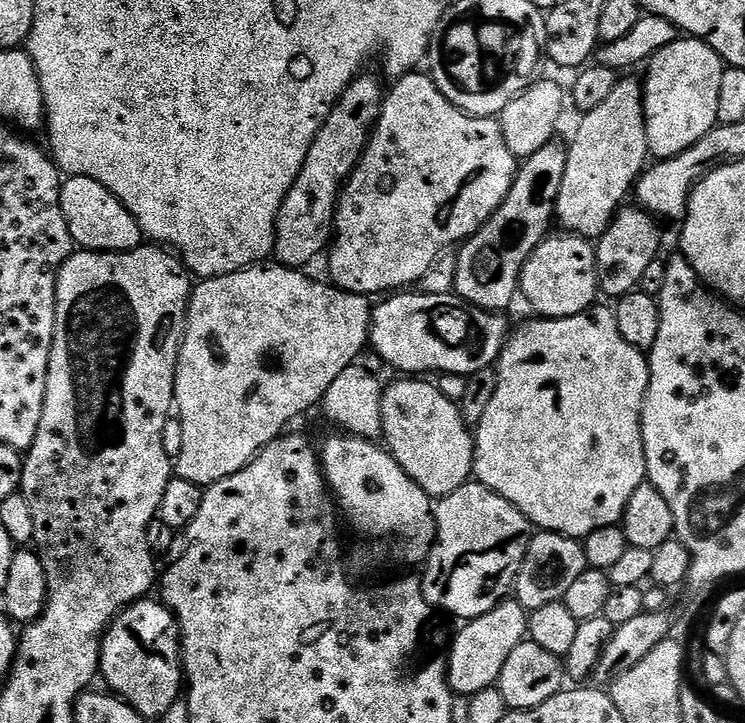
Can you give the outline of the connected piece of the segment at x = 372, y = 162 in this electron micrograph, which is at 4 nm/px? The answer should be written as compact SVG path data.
M413 70L407 76L399 77L393 84L396 85L387 89L384 105L380 108L380 116L377 118L376 126L368 138L368 146L340 193L336 205L334 243L327 253L327 256L329 255L328 272L332 275L330 277L331 283L343 292L357 292L358 295L369 298L375 297L375 292L392 294L397 290L419 285L421 278L426 274L426 270L430 270L430 266L434 266L434 262L445 250L451 249L448 248L451 244L453 246L463 244L494 215L498 206L502 206L506 194L510 194L510 186L514 182L518 167L518 157L510 154L510 146L506 146L506 142L502 138L499 119L487 116L470 116L461 108L455 108L438 90L438 86L432 81L431 75L420 70Z

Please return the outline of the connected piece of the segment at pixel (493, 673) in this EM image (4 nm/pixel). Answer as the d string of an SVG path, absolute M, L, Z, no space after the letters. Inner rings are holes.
M505 598L494 606L494 610L463 625L464 629L451 641L448 654L448 684L457 697L471 698L499 681L502 666L506 666L506 658L510 658L510 654L514 654L514 650L518 650L518 646L523 644L527 637L529 615L528 609L522 607L515 598Z

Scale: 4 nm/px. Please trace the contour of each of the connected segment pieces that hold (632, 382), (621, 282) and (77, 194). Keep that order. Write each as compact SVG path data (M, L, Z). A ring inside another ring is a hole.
M593 306L587 312L582 314L574 314L570 318L531 318L525 324L520 324L511 329L510 335L504 349L500 352L500 359L496 361L494 367L496 369L496 389L494 390L494 398L490 398L490 406L486 406L486 414L482 414L479 424L474 428L474 439L476 442L476 463L474 465L474 476L481 484L485 484L490 490L494 490L502 498L506 498L506 502L510 502L513 506L524 515L526 519L537 529L545 532L557 532L563 536L575 536L583 538L594 534L594 530L602 530L606 526L617 526L623 521L624 511L630 502L630 498L634 495L634 490L638 490L638 486L646 483L648 475L648 467L646 466L646 454L644 453L644 439L642 438L642 414L644 413L644 399L648 393L648 383L650 382L650 373L648 372L648 356L641 349L630 346L630 342L626 342L626 338L622 338L622 334L618 330L618 322L616 321L615 311L611 307L600 308L601 306Z
M624 206L612 217L612 225L606 230L606 234L595 241L596 249L596 275L600 277L600 292L603 295L619 298L639 289L642 282L642 274L650 267L660 255L660 228L661 225L649 213L639 206Z
M85 176L67 177L60 186L60 205L73 245L89 252L129 252L141 247L142 233L138 222L130 210L102 186L102 182L94 182L94 178Z

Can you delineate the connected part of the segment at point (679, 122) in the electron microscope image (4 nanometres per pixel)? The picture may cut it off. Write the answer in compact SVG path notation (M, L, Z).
M677 38L647 61L648 77L643 77L644 121L649 153L657 161L669 160L694 146L718 124L718 94L724 59L705 40Z

